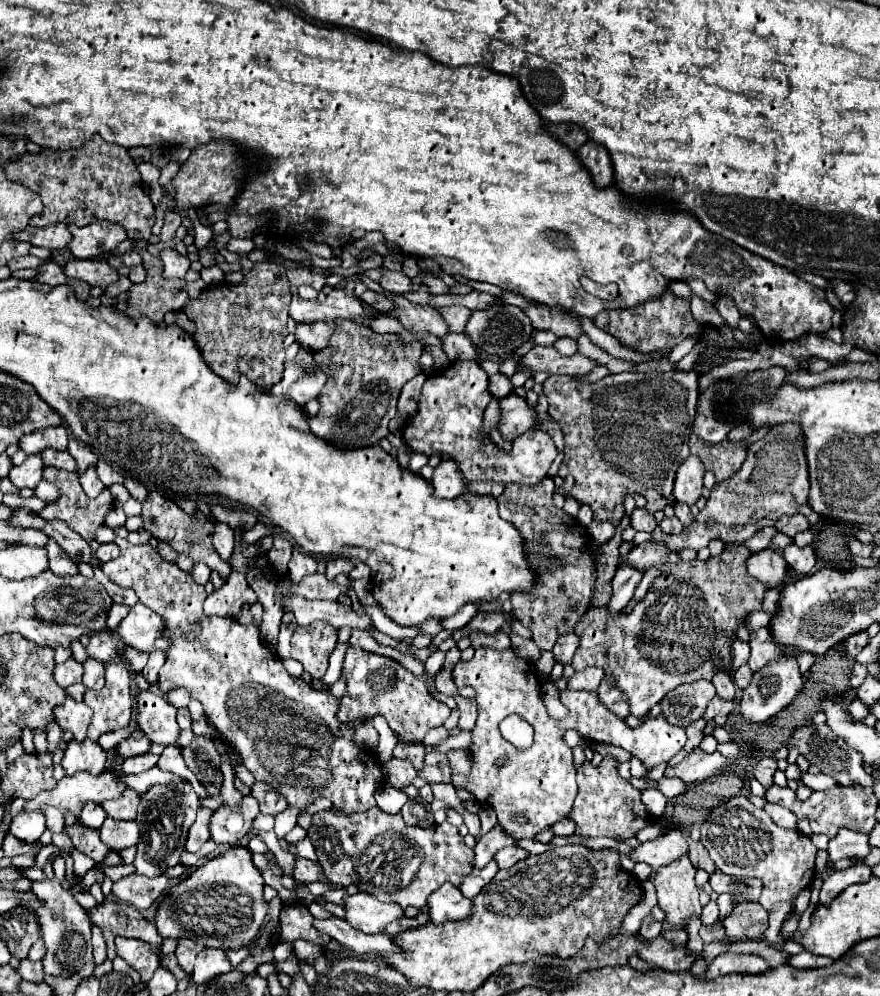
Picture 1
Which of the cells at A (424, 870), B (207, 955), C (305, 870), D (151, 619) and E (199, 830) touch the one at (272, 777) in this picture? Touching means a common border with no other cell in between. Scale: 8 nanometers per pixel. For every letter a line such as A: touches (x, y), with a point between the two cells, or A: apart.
A: touches (354, 812)
B: apart
C: apart
D: touches (154, 613)
E: apart

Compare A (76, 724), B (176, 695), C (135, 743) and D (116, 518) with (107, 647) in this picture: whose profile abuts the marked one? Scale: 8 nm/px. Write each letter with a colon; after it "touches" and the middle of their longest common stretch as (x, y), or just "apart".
A: apart
B: apart
C: apart
D: apart

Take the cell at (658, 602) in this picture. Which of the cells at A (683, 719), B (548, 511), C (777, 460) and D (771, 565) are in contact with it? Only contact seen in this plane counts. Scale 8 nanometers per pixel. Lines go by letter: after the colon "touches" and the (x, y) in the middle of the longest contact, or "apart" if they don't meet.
A: touches (682, 684)
B: touches (580, 618)
C: touches (664, 546)
D: touches (753, 575)

